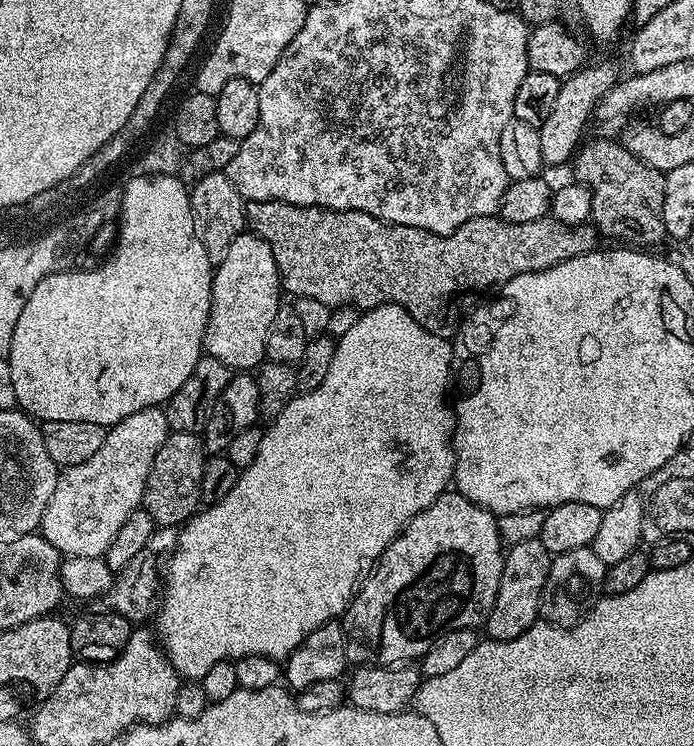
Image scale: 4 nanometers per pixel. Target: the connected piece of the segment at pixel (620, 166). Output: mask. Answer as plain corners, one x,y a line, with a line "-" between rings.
590,140
581,143
570,168
576,171
575,179
594,193
591,223
597,233
601,237
609,236
612,239
609,241
637,250
648,250
653,247
651,244
665,243
662,222
664,173
639,160
623,143

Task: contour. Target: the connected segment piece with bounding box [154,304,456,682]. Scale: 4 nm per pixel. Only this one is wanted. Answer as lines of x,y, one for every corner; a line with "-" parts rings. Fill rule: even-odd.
383,304
377,308
367,309
366,315
360,314
352,329
346,331
336,340
336,355
334,362
330,362
330,374
326,374
326,382
322,382
322,386
310,390
309,392
302,392
296,395
292,401
286,406
286,410
282,410
280,417
277,417
276,424
271,429
270,427
265,431
262,438
262,447
258,450
258,458
254,458
254,462
250,462
250,466
243,469
236,477
236,485
230,490
230,494
226,494
216,504
210,504
201,507
196,515
183,525
182,531
179,533
179,540
176,548
170,553
172,560
168,564
168,573
166,571
162,576
162,601
163,607
159,610
155,617
156,628
154,627
155,635
158,637
159,643
162,645
164,652
170,658
170,662
176,667
177,672
181,677
188,682
199,681
201,675
210,670
210,666
216,666
218,662
222,662
226,658
235,662
248,655
262,654
266,658
274,659
279,662
284,662
288,659
293,651
312,632
318,630
323,624
328,621
335,621
337,618
343,617
344,613
352,604
353,598
360,590
360,585
372,575
372,571
376,569
377,564
380,563
382,554
390,546
390,542
394,542
394,538
408,525
409,520
413,520
422,510
426,510
426,506
430,506
443,492
449,491
450,485
454,480
454,473
456,470
456,450
454,447
454,408
450,403
448,404
448,371
452,368
452,348
447,344
447,339
444,336
438,336
426,330
418,322
414,322
411,314
403,308
400,304

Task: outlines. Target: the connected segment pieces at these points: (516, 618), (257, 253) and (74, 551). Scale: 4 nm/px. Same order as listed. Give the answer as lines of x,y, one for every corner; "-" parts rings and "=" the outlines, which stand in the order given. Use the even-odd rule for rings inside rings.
539,538
530,542
518,542
504,553
502,582
498,582
498,598
494,598
494,610
490,610
486,621
487,635
494,640
518,638
530,626
537,623
540,616
540,599
550,574
553,553
542,546
=
251,230
241,232
238,238
234,238
226,258
215,265
212,274
212,301
204,331
204,352
240,374
259,368
266,360
266,334
270,334
270,322
274,322
274,314
278,314
282,307
280,296
282,285
274,262
274,250
270,250
270,246
=
163,407
138,410
138,414
111,425
104,433
102,446
98,446
98,450
90,454
86,462
64,468
40,523
42,534
48,539
50,546
54,546
68,558
103,557
110,542
114,542
114,534
122,530
122,522
126,522
126,518
130,518
130,514
134,514
134,510
143,505
146,478
150,478
150,466
154,466
154,458
158,450
162,450
162,442
166,442
169,431

